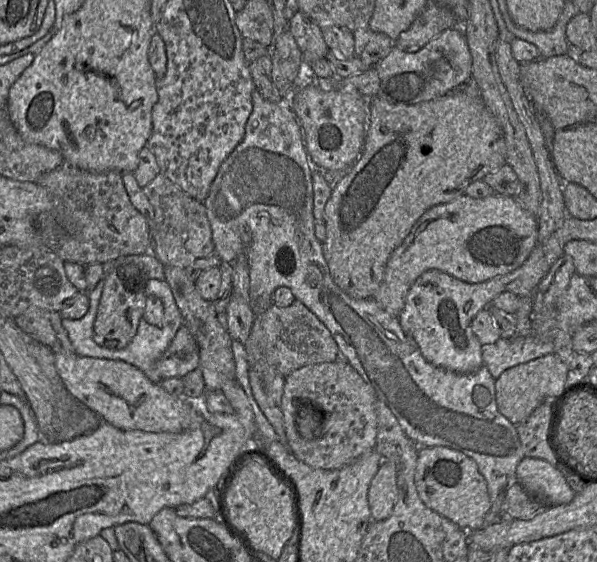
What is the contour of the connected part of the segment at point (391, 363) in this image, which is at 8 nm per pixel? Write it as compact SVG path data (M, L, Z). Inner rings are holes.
M255 89L252 92L252 102L253 109L246 122L244 138L220 165L217 175L210 186L209 193L206 199L203 201L212 231L214 253L218 255L222 262L233 263L242 251L245 250L247 252L248 264L250 268L249 303L253 313L255 314L264 312L273 304L273 293L278 287L285 286L290 288L295 296L295 299L301 301L307 308L309 308L328 328L341 353L344 355L345 361L353 366L354 369L363 377L363 379L374 388L377 398L382 400L388 406L410 439L412 439L419 447L445 446L461 451L476 462L480 473L487 482L488 493L491 501L491 509L485 518L484 526L500 522L504 518L509 518L505 517L504 513L504 496L508 487L517 481L516 469L518 464L524 459L525 454L516 430L516 426L498 410L495 394L495 379L484 365L471 373L458 373L431 364L424 358L416 343L403 330L399 317L388 312L375 299L359 299L351 297L334 282L323 255L322 242L315 235L312 174L313 170L318 170L318 168L315 167L310 161L304 143L301 125L291 106L285 100L281 100L279 103L269 102L264 99Z

